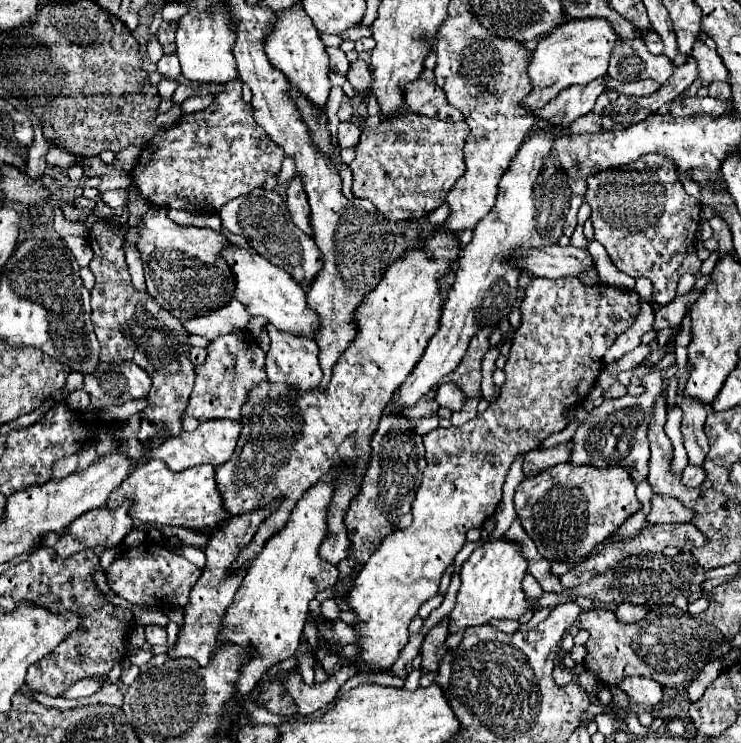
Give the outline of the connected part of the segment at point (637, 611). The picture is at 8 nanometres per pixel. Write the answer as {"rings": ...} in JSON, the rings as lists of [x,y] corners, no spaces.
{"rings":[[[621,603],[619,607],[617,607],[617,611],[615,611],[615,615],[619,617],[619,621],[623,621],[623,623],[633,623],[633,621],[639,621],[639,619],[643,619],[645,615],[647,615],[647,611],[649,611],[649,607],[647,605],[635,605],[635,603]]]}

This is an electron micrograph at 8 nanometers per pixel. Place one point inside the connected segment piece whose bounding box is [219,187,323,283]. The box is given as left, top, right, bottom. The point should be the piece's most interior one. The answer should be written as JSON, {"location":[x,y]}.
{"location":[262,217]}

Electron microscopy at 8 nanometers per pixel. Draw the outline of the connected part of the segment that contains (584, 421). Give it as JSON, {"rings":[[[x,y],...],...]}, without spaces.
{"rings":[[[655,369],[645,375],[645,393],[639,397],[625,395],[619,399],[607,399],[591,413],[585,413],[581,407],[575,409],[575,415],[581,419],[581,427],[575,433],[575,453],[571,453],[571,463],[577,465],[621,465],[627,467],[635,481],[641,481],[647,475],[647,459],[649,459],[649,441],[647,427],[653,413],[653,405],[657,395],[663,393],[663,377],[665,369]]]}

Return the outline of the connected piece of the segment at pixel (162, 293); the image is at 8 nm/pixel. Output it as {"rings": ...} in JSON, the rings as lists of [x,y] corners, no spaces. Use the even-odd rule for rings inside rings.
{"rings":[[[151,207],[143,215],[141,237],[137,243],[145,265],[147,291],[151,291],[155,301],[165,305],[167,311],[177,315],[181,321],[189,321],[191,317],[201,317],[223,307],[235,297],[233,269],[227,267],[227,261],[221,257],[221,251],[229,245],[229,239],[219,231],[177,225],[167,217],[167,209]]]}

